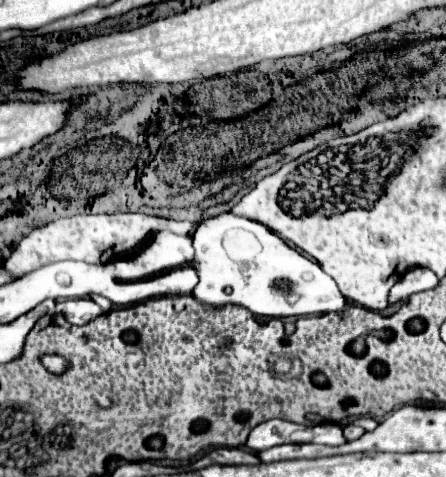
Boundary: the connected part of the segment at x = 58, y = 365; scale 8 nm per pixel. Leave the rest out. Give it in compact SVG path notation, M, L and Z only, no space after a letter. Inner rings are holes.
M44 356L42 366L52 374L64 374L64 370L68 370L68 360L64 356Z

